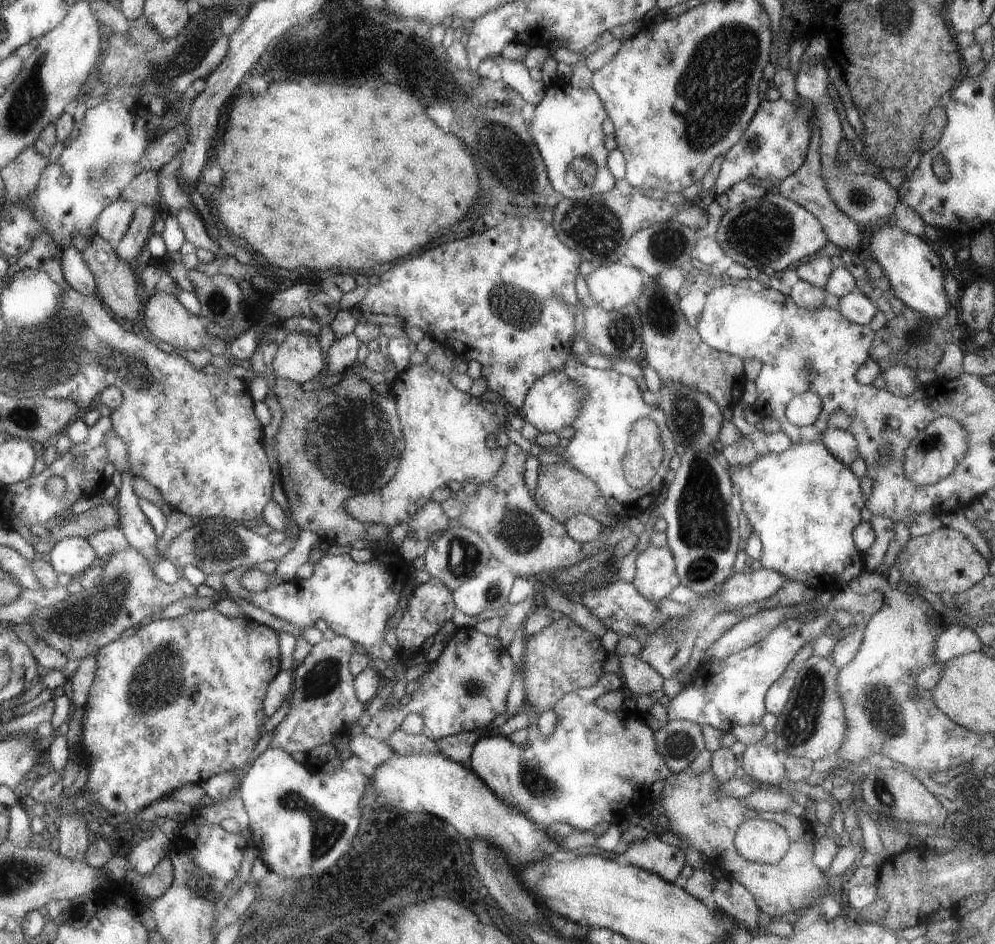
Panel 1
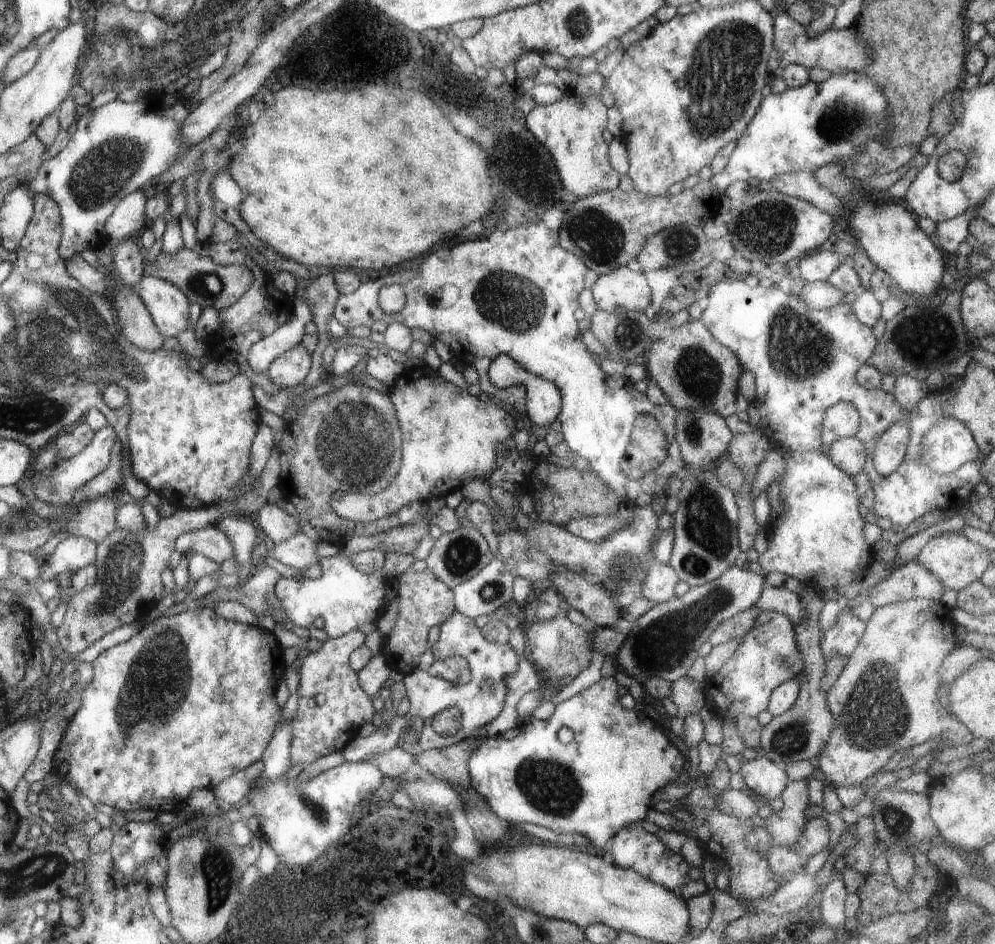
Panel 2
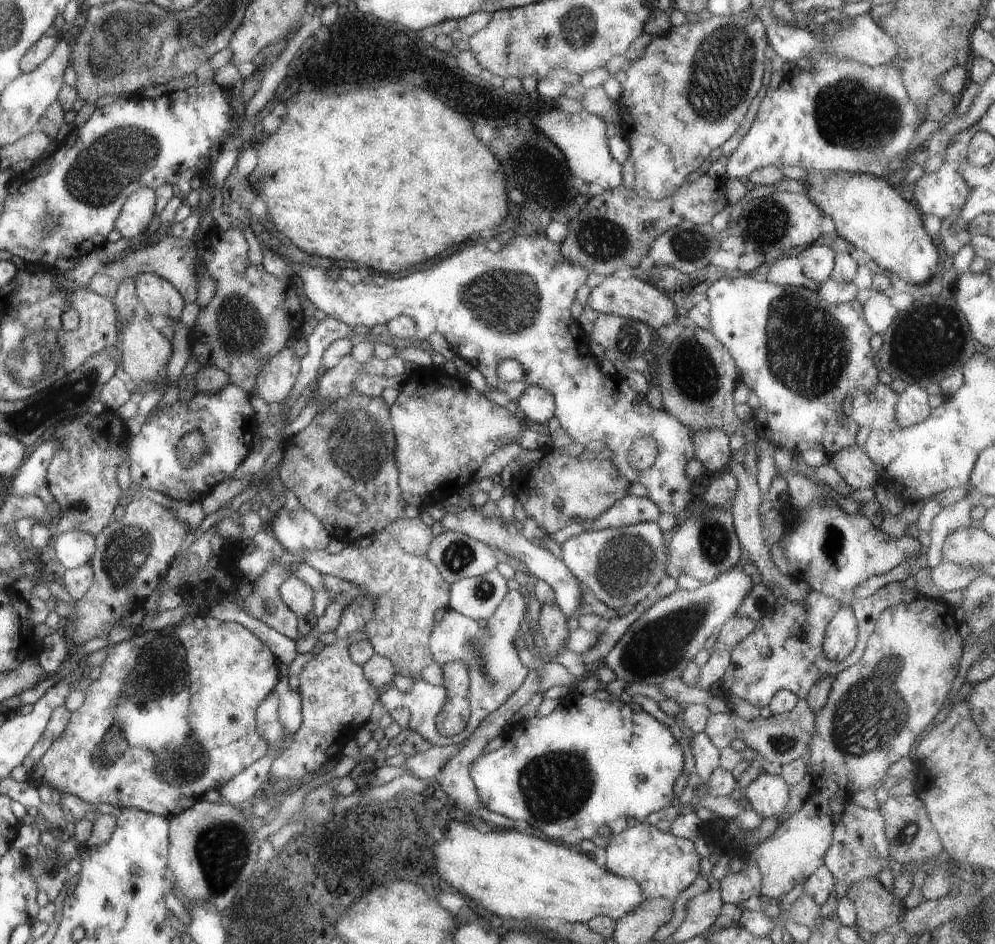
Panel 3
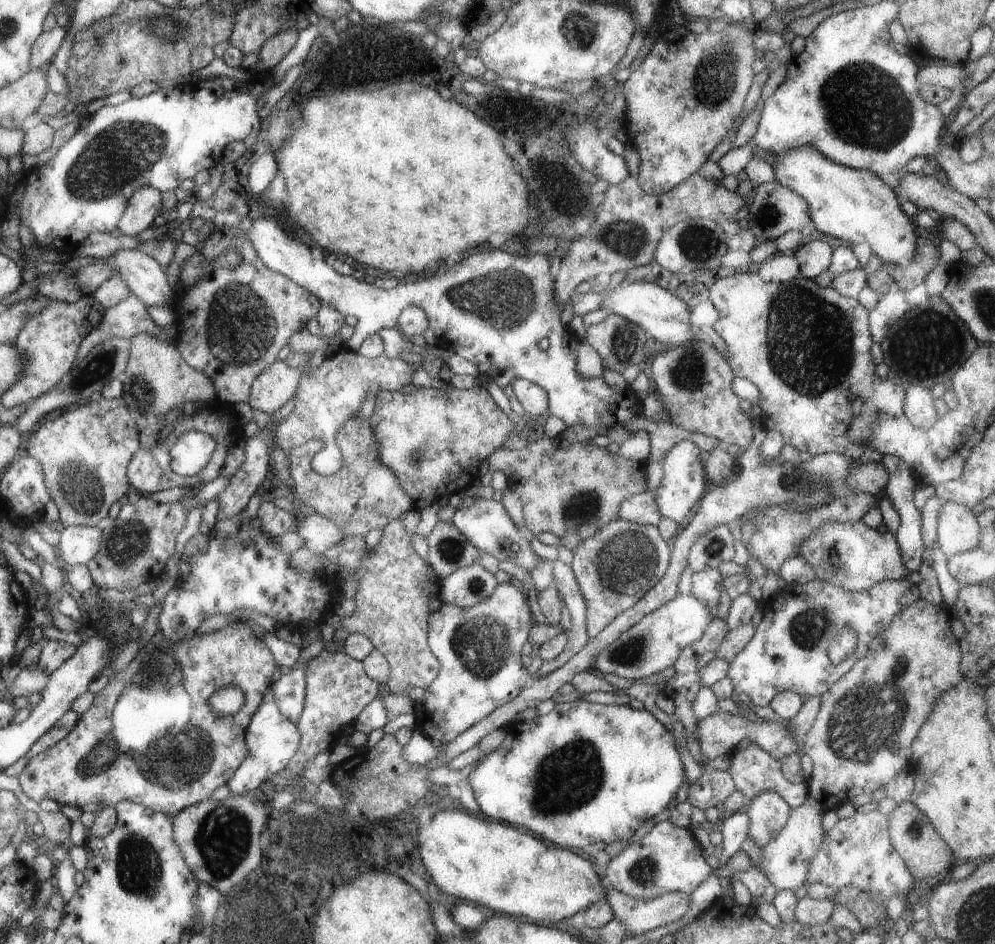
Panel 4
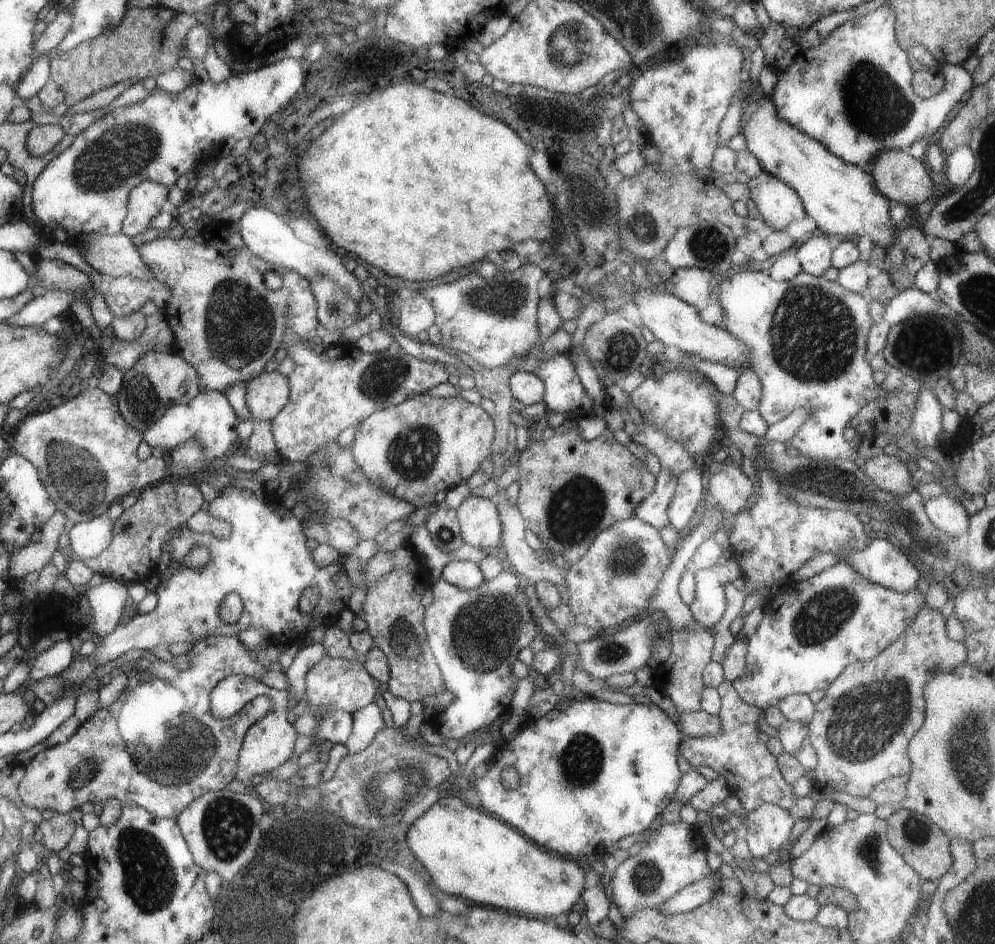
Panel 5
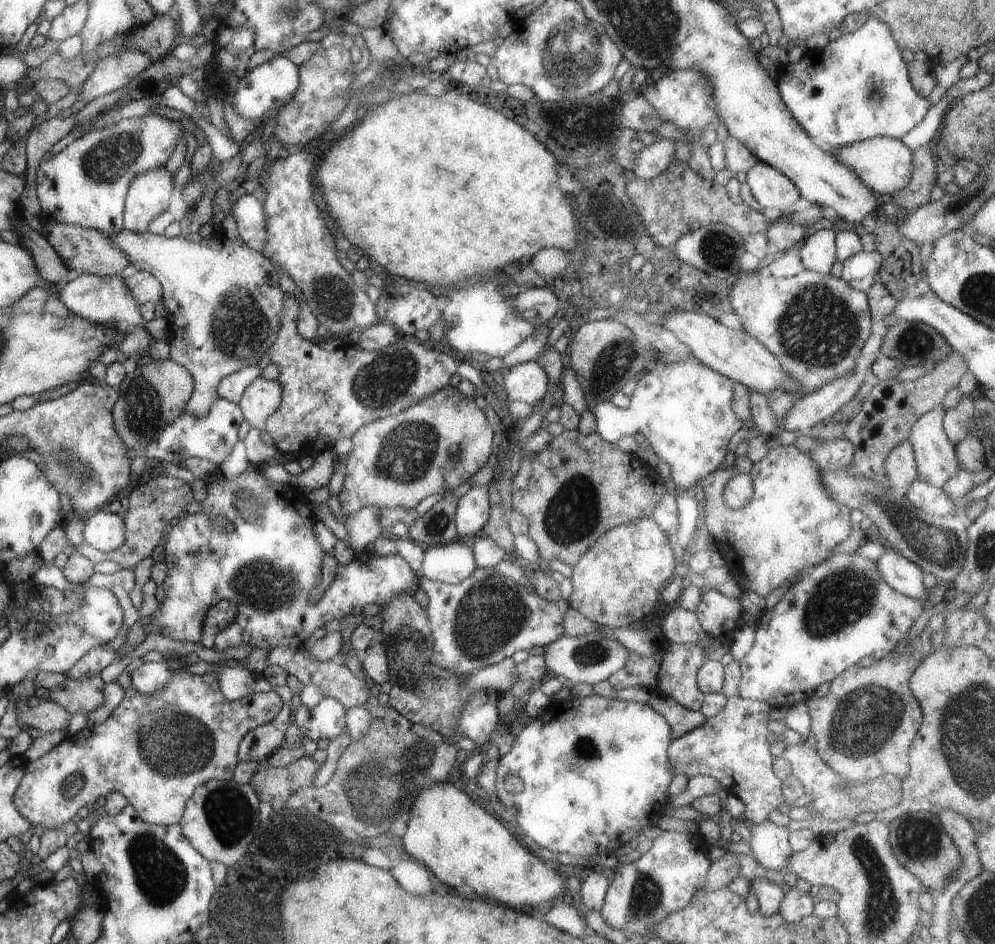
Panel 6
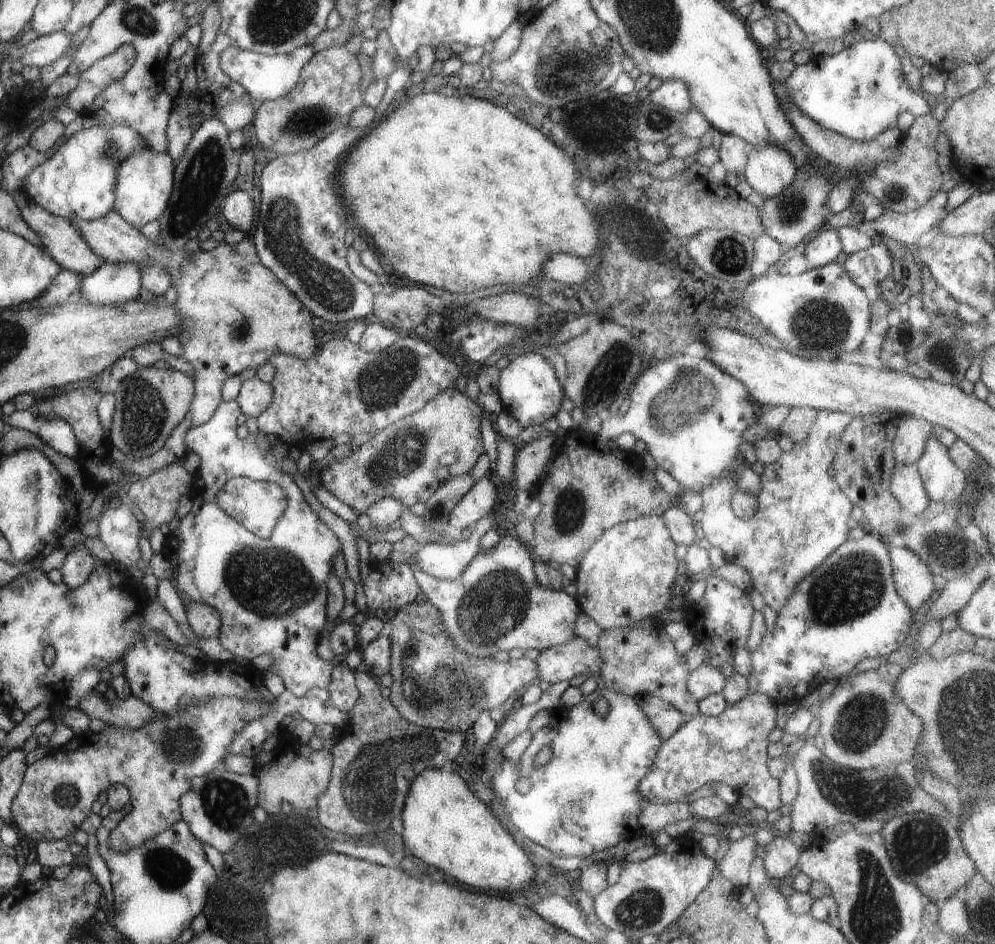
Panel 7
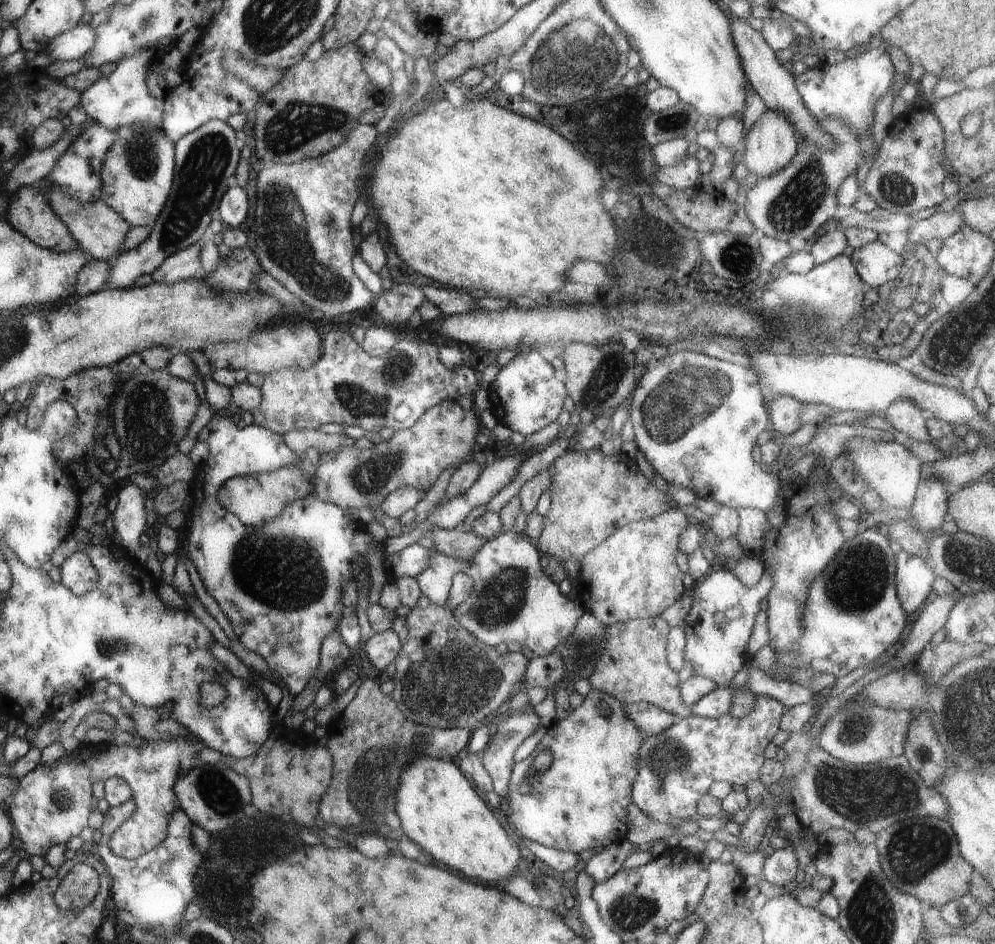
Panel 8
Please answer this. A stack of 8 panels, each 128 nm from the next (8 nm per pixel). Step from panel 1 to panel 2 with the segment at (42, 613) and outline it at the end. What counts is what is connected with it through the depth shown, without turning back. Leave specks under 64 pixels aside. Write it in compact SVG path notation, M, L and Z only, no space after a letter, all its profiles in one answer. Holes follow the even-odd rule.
M219 505L196 509L176 509L166 517L159 517L153 527L143 523L137 532L113 527L97 544L95 565L97 576L93 586L73 594L66 602L66 610L56 632L62 650L73 656L114 628L131 624L146 616L161 598L161 573L167 570L169 555L174 551L175 539L183 533L215 524L223 511Z

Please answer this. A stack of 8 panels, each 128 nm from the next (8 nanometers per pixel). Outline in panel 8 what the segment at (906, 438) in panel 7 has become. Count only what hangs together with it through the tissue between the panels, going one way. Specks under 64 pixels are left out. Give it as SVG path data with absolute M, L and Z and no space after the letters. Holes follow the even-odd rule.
M901 397L893 400L884 411L892 428L906 434L905 438L929 439L924 427L926 415L923 414L917 403L907 397Z

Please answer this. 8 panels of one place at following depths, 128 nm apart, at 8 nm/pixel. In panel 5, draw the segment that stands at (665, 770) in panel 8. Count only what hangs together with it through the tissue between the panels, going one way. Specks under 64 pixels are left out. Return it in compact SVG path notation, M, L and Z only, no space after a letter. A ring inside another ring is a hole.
M723 681L717 686L720 709L717 711L720 729L716 735L706 737L685 737L676 745L676 752L687 760L693 770L707 768L715 770L724 778L728 794L737 797L740 813L746 814L763 803L769 803L783 810L791 808L797 800L791 796L789 786L781 776L776 757L769 754L767 747L757 741L757 718L759 709L739 700L732 683Z

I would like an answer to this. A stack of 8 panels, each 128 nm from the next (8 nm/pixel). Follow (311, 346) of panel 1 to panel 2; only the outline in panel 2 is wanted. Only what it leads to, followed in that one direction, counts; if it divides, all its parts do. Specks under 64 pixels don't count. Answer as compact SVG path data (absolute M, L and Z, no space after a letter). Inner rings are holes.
M300 344L292 346L267 367L266 377L279 389L294 387L302 382L311 364L311 352Z

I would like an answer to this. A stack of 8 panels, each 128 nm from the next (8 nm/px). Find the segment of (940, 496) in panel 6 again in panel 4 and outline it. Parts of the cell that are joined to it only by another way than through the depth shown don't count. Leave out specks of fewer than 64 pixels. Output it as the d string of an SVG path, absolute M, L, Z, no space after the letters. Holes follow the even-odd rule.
M944 502L943 510L937 516L936 542L938 549L949 558L967 550L977 548L979 528L975 516L969 509Z

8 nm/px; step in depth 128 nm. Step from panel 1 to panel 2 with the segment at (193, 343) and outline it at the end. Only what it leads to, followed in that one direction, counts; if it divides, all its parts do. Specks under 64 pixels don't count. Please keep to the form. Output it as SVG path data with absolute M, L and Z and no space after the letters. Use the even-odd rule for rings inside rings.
M142 275L135 285L154 327L165 337L187 329L187 297L170 282Z

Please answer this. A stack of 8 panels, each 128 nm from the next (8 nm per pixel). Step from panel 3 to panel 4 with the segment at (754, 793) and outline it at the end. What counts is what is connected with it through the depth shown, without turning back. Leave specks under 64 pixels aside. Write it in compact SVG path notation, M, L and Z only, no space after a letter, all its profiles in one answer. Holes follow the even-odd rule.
M761 792L744 806L744 814L749 818L747 836L759 848L765 846L779 828L785 824L790 814L790 807L773 792Z

